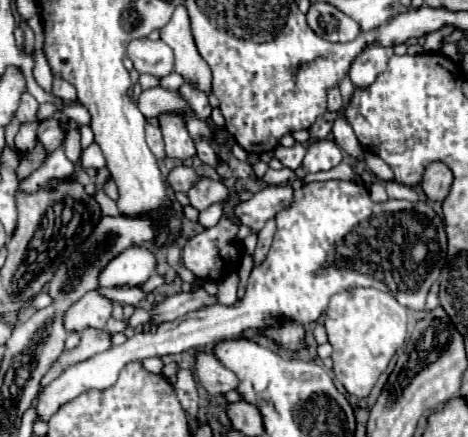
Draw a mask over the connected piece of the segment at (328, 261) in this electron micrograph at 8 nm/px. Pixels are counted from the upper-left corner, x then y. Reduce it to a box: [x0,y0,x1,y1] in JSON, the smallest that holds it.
[37,181,445,419]

